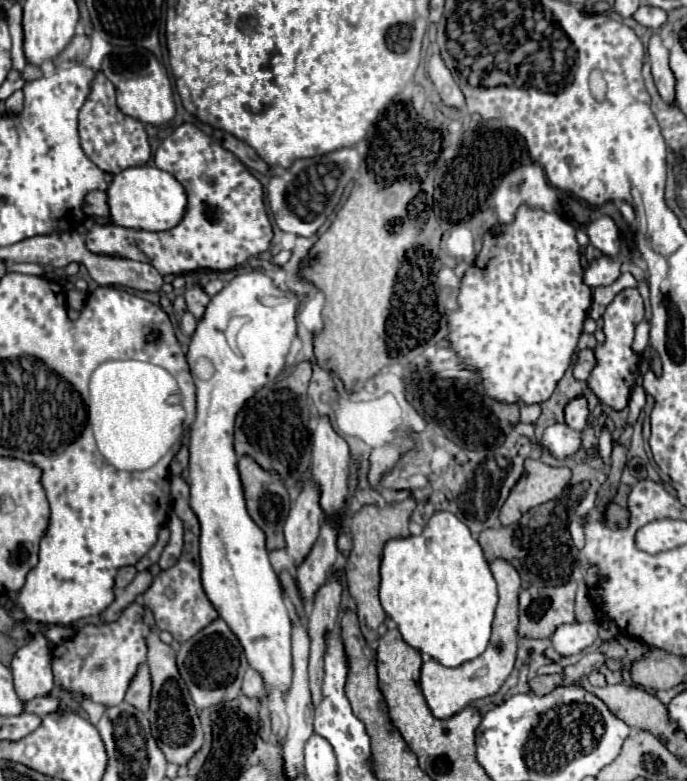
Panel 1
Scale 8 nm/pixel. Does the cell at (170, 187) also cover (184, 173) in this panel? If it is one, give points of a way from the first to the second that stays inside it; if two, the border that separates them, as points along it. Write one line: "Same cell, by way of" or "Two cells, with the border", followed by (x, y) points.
Two cells, with the border (174, 227), (178, 225), (178, 222), (182, 221), (182, 216), (185, 214), (187, 204), (186, 191), (172, 174), (160, 170), (160, 168), (151, 163)

